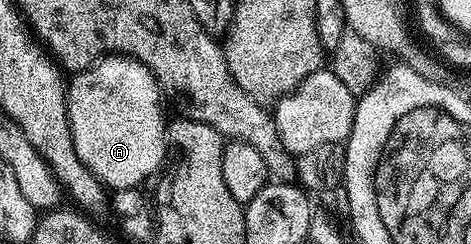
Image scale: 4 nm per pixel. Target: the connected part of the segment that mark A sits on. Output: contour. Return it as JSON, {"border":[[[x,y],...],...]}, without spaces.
{"border":[[[120,54],[102,56],[97,63],[76,73],[68,81],[65,105],[69,111],[73,149],[83,166],[87,166],[87,170],[91,170],[93,177],[100,180],[106,189],[116,190],[144,185],[144,180],[164,165],[167,116],[161,113],[161,100],[163,101],[163,93],[153,77],[153,72],[147,70],[147,66],[143,66],[138,60]]]}

